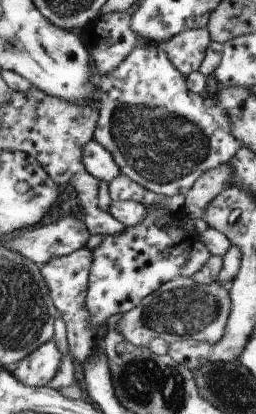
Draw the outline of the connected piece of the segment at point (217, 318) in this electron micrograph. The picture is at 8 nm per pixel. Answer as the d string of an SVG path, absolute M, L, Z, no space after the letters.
M177 277L146 296L142 304L125 313L117 325L118 331L138 347L148 347L155 338L162 338L170 345L189 338L207 341L215 346L227 334L231 314L231 288L217 281L202 285L190 277Z

